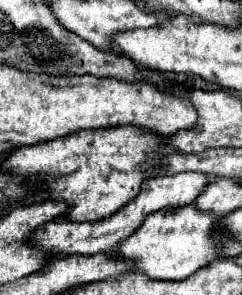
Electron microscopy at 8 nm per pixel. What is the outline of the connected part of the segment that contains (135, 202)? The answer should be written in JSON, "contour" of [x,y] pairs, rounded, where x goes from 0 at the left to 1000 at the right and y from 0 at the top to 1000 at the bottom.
{"contour":[[[727,586],[727,593],[678,593],[678,600],[645,600],[645,607],[612,607],[595,614],[579,654],[562,675],[545,675],[529,695],[512,695],[496,715],[479,715],[471,729],[421,742],[421,749],[223,749],[223,756],[190,756],[182,769],[165,769],[132,810],[124,831],[223,864],[388,864],[388,858],[446,858],[479,824],[512,817],[521,803],[537,803],[579,763],[587,749],[620,729],[645,722],[661,708],[686,702],[752,702],[777,688],[802,688],[810,668],[851,641],[851,627],[868,620],[868,600],[843,586]]]}

